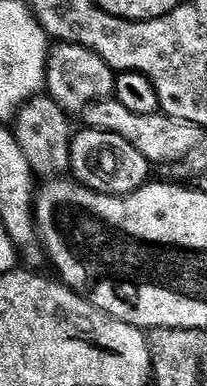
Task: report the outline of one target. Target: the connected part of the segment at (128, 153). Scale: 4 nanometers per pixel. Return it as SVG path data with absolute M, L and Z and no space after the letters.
M82 128L70 141L69 173L73 181L84 186L94 194L103 194L109 198L127 198L151 181L152 165L120 135L106 130Z

